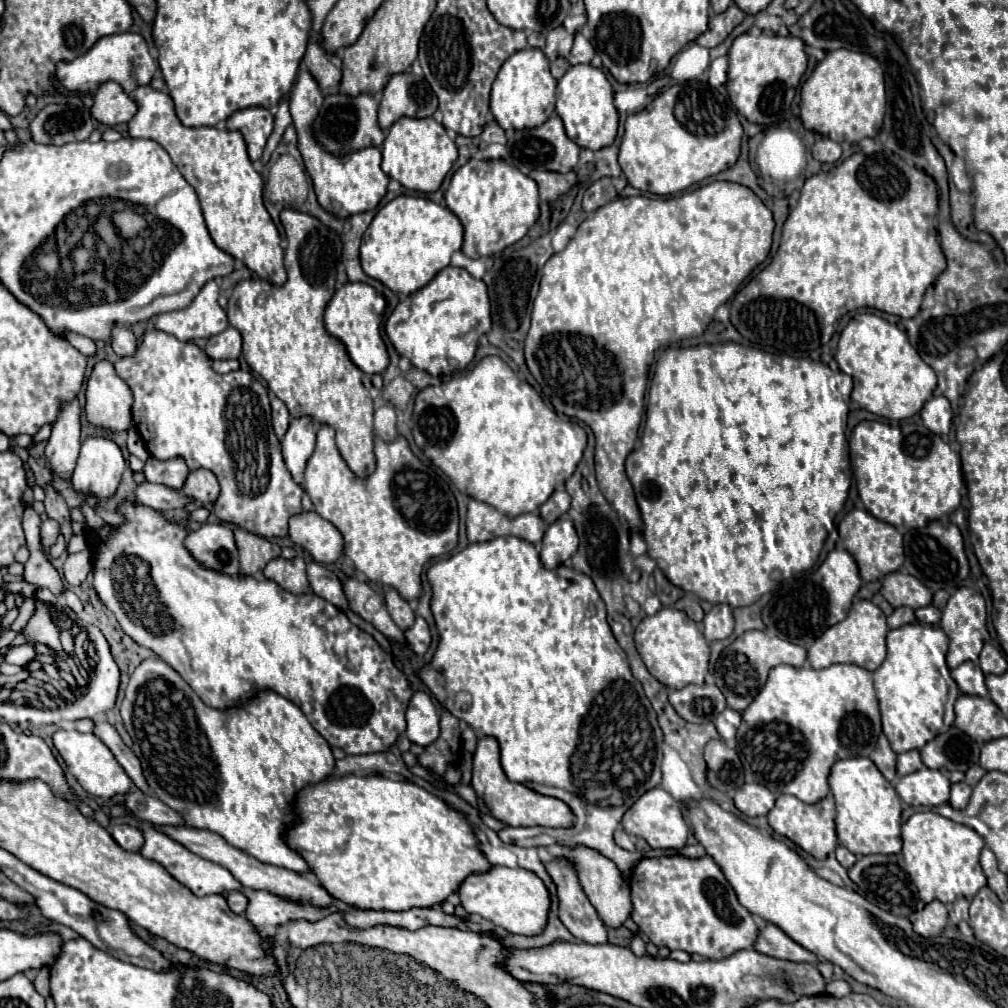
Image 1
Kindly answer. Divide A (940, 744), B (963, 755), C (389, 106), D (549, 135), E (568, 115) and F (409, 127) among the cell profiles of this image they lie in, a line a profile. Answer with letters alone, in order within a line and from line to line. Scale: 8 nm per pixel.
A B
C
D
E
F

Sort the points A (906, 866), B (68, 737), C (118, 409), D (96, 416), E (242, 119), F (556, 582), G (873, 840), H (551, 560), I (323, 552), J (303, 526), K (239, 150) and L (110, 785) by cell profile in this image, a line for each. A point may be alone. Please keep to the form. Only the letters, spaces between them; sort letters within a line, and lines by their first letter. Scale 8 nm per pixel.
A
B L
C D
E
F
G
H
I J
K

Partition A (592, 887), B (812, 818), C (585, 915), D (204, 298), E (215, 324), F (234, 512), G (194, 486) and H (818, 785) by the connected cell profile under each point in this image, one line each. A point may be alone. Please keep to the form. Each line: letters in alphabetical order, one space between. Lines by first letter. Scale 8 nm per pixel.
A
B
C
D E
F
G
H

